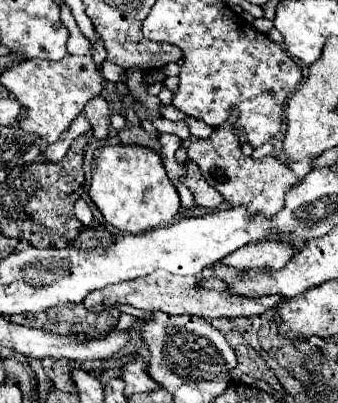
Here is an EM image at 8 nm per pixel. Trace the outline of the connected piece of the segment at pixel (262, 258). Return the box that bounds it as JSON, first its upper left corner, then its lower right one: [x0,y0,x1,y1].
[218,241,294,271]

